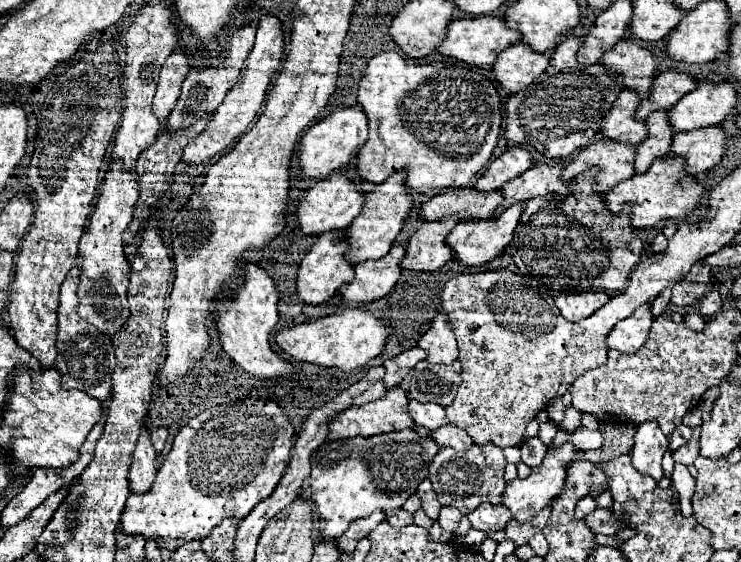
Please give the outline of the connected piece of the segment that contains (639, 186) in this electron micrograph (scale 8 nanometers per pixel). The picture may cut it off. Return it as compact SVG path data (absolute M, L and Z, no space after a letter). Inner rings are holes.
M665 156L665 158L657 158L645 174L635 174L633 178L615 186L605 196L605 202L613 214L617 214L621 210L623 202L631 204L631 208L633 208L631 224L635 228L647 228L661 220L689 216L695 208L701 206L701 198L705 192L707 192L707 188L695 176L685 172L685 158Z

